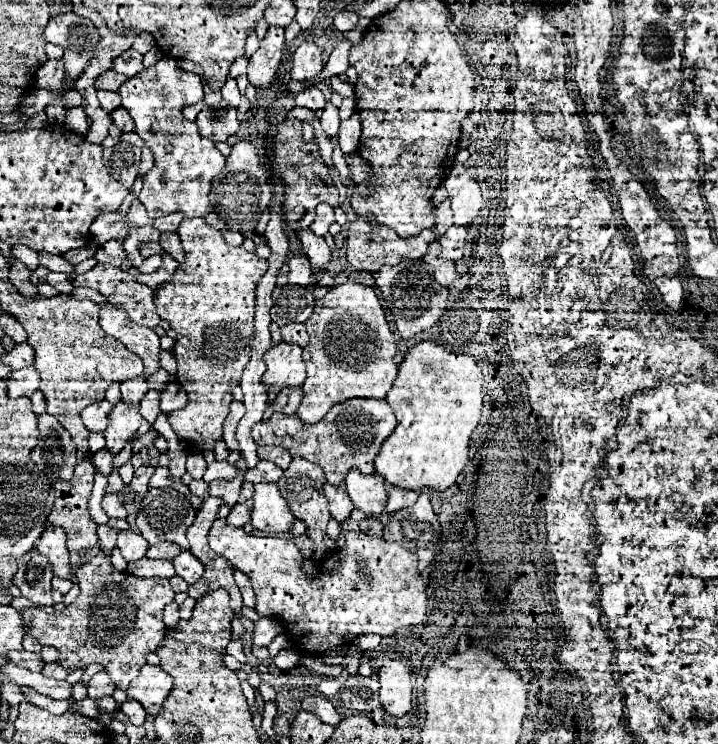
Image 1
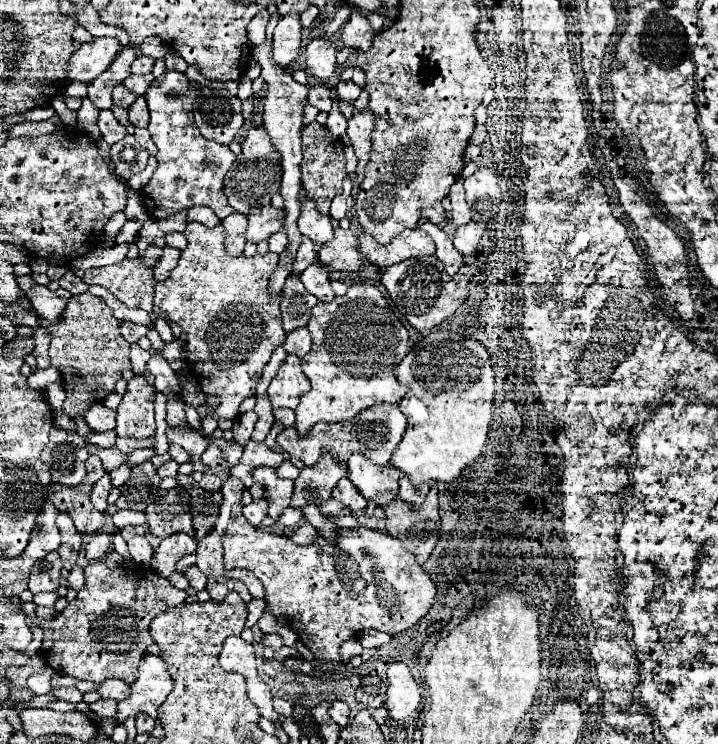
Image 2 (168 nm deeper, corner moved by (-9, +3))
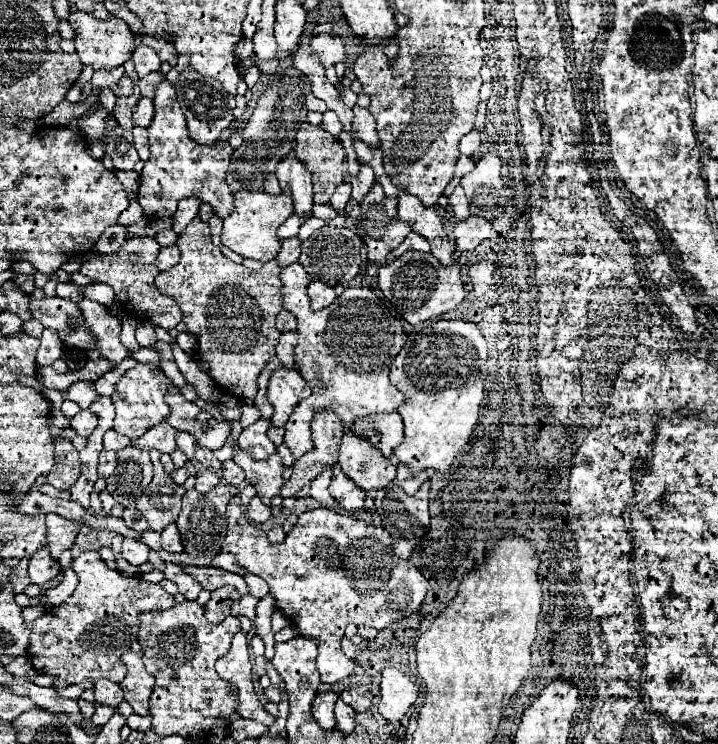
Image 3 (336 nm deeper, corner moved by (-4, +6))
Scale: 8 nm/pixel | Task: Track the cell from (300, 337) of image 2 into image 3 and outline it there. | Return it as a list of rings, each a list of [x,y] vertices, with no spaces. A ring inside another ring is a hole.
[[[295,331],[281,333],[281,339],[277,343],[277,357],[279,357],[279,361],[287,369],[293,369],[293,363],[295,363],[295,353],[293,353],[295,345],[297,345],[297,333]]]

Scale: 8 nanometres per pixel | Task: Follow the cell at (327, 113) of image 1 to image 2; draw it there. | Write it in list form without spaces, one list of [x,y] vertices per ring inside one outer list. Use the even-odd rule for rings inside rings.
[[[338,102],[332,104],[332,110],[330,110],[330,114],[328,114],[326,128],[328,128],[332,134],[336,134],[336,136],[342,136],[342,134],[346,132],[346,118],[344,118],[344,114],[340,112]]]

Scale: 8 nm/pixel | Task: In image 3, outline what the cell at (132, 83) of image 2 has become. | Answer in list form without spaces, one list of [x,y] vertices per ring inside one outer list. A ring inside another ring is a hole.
[[[149,73],[147,77],[139,79],[139,89],[141,89],[141,95],[151,99],[151,97],[155,95],[157,85],[159,85],[163,79],[165,79],[165,75],[163,75],[163,73]]]

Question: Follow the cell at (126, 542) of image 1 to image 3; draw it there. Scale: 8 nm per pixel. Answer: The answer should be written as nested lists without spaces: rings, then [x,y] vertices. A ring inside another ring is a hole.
[[[125,539],[123,541],[123,559],[131,565],[143,565],[147,561],[149,547],[143,545],[141,541],[135,539]]]

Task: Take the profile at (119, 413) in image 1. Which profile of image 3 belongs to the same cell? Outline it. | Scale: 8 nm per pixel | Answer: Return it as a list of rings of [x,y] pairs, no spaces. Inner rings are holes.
[[[137,363],[133,369],[129,369],[117,383],[115,393],[111,395],[113,405],[115,405],[115,431],[121,435],[127,435],[129,439],[141,437],[145,431],[151,427],[159,425],[169,417],[169,407],[165,403],[165,393],[175,391],[177,387],[169,377],[161,371],[157,365],[143,365]]]

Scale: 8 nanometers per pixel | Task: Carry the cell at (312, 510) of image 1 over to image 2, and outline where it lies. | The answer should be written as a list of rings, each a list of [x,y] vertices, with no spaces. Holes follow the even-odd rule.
[[[324,454],[314,466],[306,466],[294,480],[294,496],[290,506],[304,508],[308,502],[326,502],[332,498],[332,488],[340,478],[346,476],[346,466]]]

